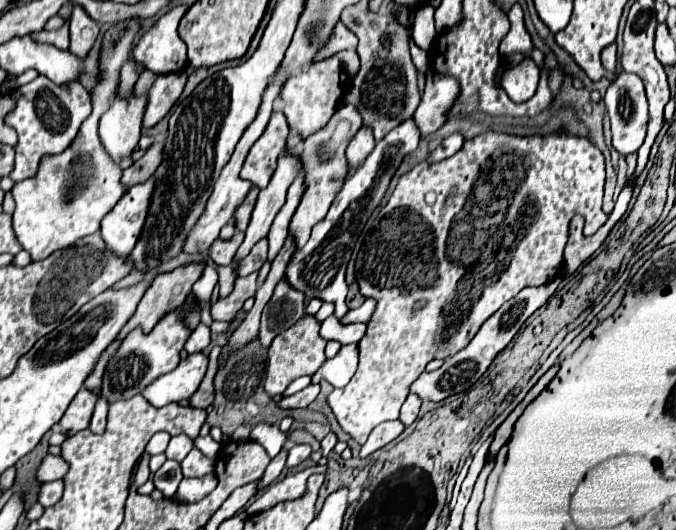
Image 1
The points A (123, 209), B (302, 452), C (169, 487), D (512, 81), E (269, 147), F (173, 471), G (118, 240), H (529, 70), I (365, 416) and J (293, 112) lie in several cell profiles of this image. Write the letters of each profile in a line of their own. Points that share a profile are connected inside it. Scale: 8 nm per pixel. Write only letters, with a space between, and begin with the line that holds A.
A G
B
C F
D H
E
I
J

